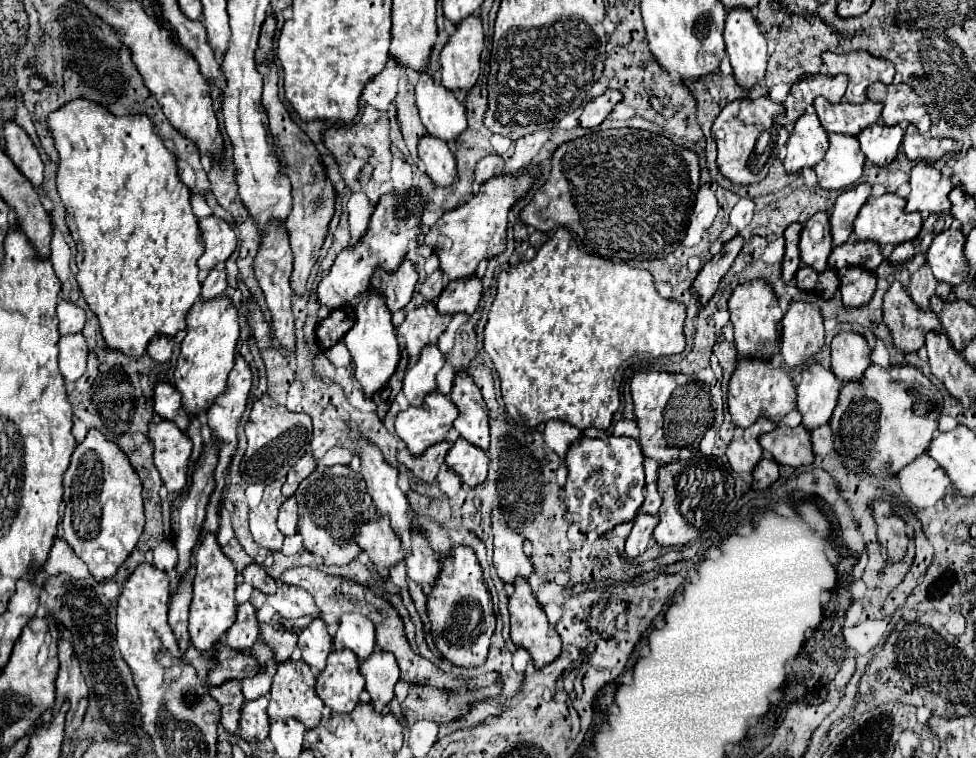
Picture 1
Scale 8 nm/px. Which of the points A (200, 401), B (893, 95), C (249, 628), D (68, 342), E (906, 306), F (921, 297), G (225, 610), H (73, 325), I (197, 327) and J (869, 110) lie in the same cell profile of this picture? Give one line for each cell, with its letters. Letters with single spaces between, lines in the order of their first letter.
A I
B
C
D
E
F
G
H
J

